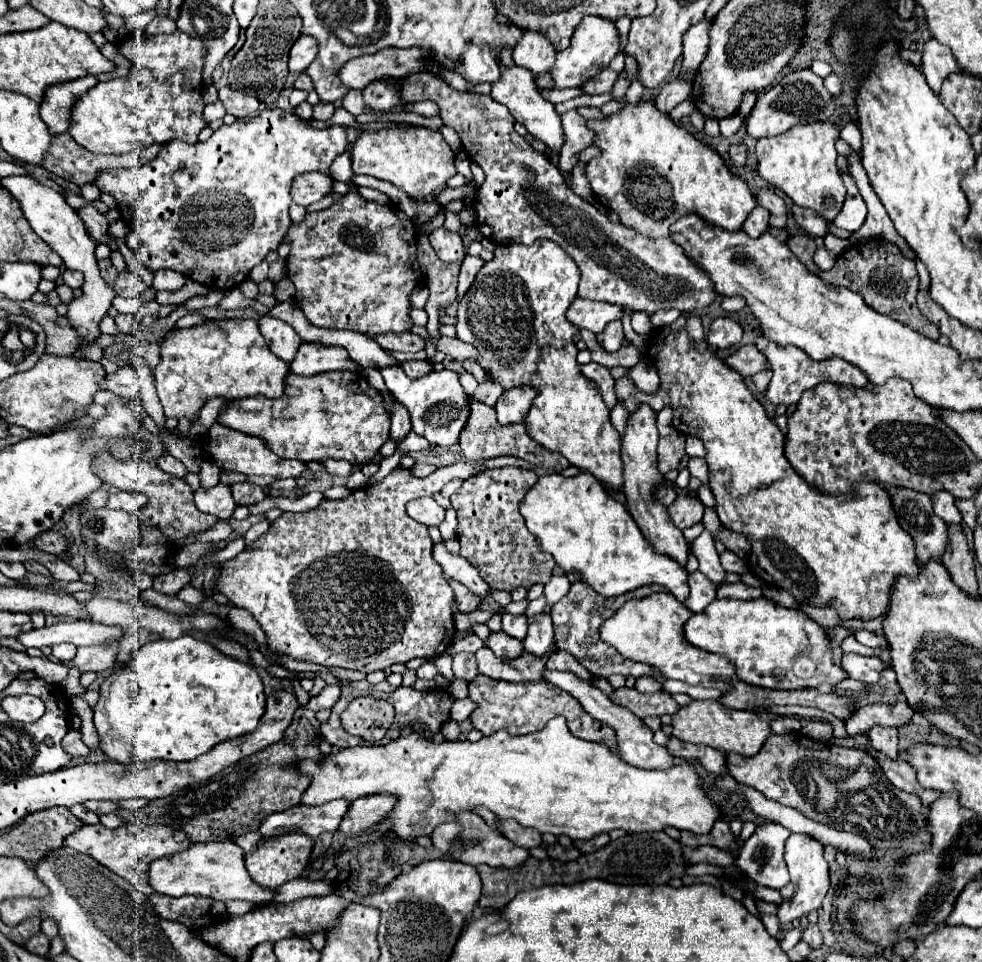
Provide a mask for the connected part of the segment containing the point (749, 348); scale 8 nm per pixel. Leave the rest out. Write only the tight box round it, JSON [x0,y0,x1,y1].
[724,344,768,376]

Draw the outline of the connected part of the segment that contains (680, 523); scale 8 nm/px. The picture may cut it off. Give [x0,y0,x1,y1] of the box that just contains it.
[668,494,704,530]

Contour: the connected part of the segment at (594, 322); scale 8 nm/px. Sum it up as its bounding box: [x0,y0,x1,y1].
[566,298,624,334]

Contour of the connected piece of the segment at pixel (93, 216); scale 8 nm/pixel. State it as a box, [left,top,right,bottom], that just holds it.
[78,204,120,244]

